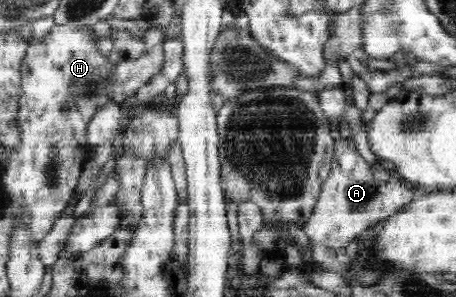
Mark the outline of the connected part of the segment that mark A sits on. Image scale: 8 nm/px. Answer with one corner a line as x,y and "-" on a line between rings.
337,137
331,165
331,173
320,187
318,201
303,225
309,241
314,244
332,249
346,248
356,235
383,222
414,197
415,188
407,181
398,177
388,182
376,180
351,138

